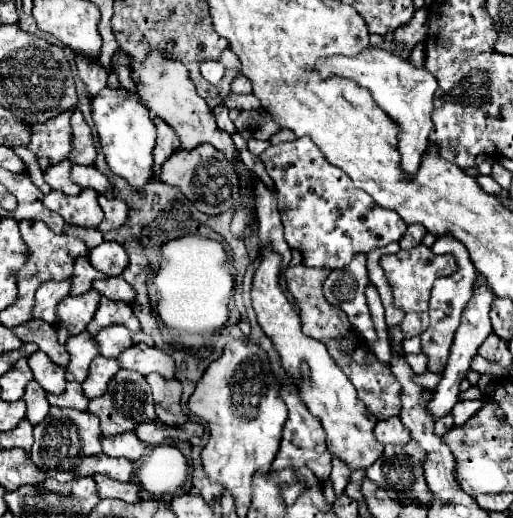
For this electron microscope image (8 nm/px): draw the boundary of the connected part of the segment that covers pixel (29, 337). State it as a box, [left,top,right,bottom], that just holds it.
[13,319,69,367]

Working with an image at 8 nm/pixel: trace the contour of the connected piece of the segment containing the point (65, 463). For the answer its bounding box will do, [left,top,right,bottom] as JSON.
[33,407,101,481]

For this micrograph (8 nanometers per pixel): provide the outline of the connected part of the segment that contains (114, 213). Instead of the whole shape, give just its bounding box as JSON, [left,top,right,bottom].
[99,197,129,231]

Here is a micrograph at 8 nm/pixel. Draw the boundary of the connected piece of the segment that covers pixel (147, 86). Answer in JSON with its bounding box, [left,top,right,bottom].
[133,51,239,165]

